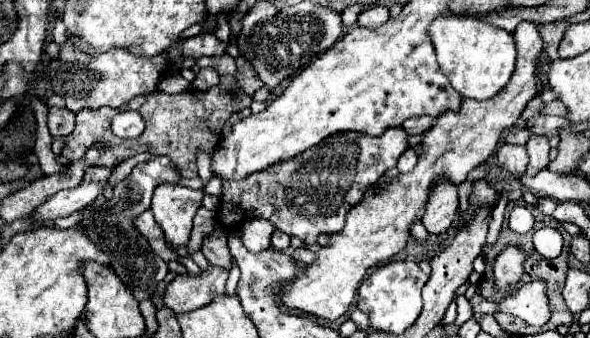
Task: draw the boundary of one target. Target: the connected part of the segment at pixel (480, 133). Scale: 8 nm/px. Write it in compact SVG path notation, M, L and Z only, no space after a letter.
M528 20L518 24L514 32L518 48L516 70L510 82L494 98L488 98L486 102L462 98L462 106L458 112L444 112L442 116L438 116L438 122L434 122L430 132L424 134L422 144L426 146L426 154L418 158L418 164L410 174L380 178L380 182L384 182L382 194L370 194L370 188L366 190L364 200L348 212L344 230L332 234L330 242L318 250L318 260L312 262L302 276L298 276L284 288L282 302L286 306L298 308L318 318L326 318L330 322L340 318L350 308L364 272L404 250L410 234L410 224L414 220L420 220L422 206L426 204L434 178L438 178L438 174L446 174L454 184L460 184L466 180L470 170L488 160L502 132L514 126L528 100L540 94L538 58L546 52L546 44L540 36L538 26L540 24Z

